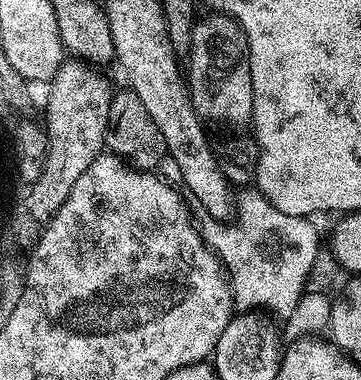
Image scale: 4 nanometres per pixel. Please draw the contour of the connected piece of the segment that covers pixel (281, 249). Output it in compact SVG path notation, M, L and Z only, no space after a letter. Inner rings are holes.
M256 190L238 195L235 204L243 204L251 224L235 226L235 234L211 234L215 238L209 245L213 252L220 257L222 265L229 277L229 285L233 292L234 305L241 310L266 310L276 317L286 318L293 312L302 292L306 287L308 278L314 269L319 256L317 252L317 228L314 221L307 216L296 216L295 214L283 214L267 197ZM263 214L263 230L273 232L269 238L259 238L255 232L259 232L259 216Z

